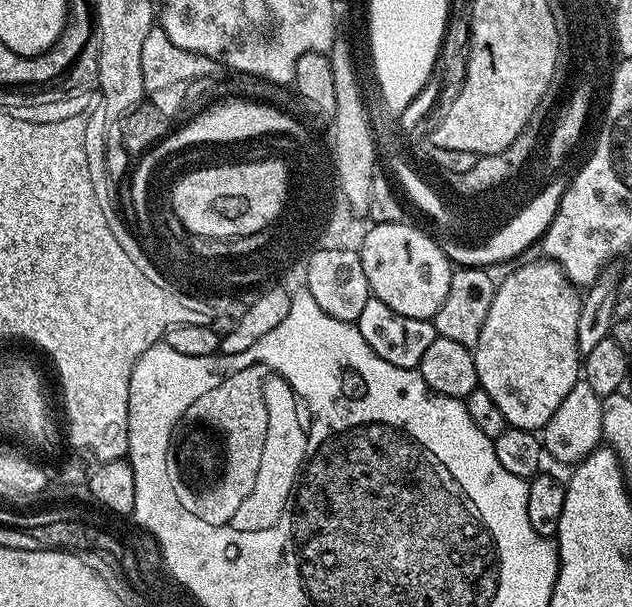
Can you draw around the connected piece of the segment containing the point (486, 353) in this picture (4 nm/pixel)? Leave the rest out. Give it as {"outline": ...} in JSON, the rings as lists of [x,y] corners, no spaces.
{"outline":[[[544,257],[515,268],[505,280],[497,283],[487,321],[483,321],[483,333],[479,333],[479,341],[472,352],[477,382],[484,391],[491,393],[491,401],[499,405],[508,426],[540,432],[551,421],[560,402],[577,384],[583,371],[577,350],[581,301],[578,288],[565,276],[561,266]]]}

